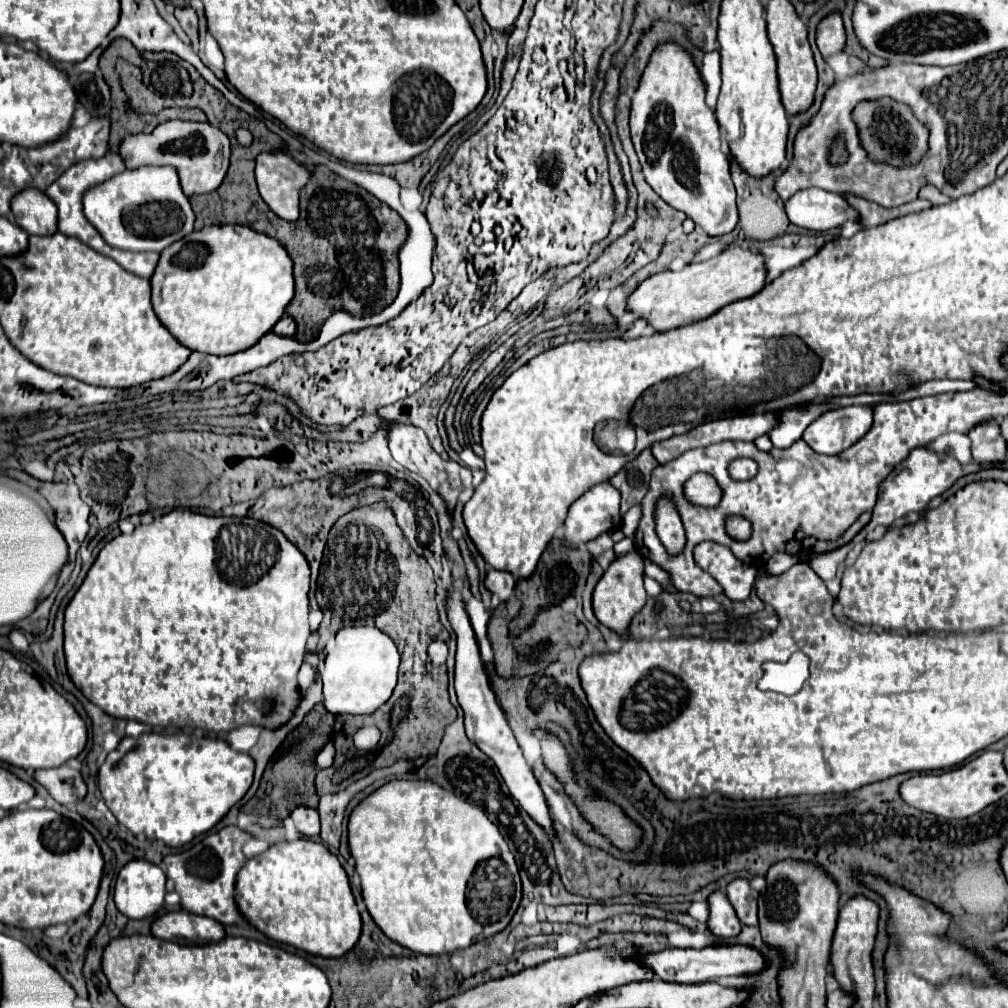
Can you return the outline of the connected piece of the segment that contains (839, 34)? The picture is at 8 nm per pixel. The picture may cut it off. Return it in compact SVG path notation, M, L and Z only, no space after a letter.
M831 14L829 18L821 20L817 28L817 46L823 54L823 58L829 58L831 54L841 54L845 48L845 28L841 22L841 14Z

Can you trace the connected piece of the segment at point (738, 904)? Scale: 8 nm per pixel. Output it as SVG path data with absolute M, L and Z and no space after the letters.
M735 878L727 884L727 898L733 904L741 924L757 926L757 898L759 894L751 888L747 878Z

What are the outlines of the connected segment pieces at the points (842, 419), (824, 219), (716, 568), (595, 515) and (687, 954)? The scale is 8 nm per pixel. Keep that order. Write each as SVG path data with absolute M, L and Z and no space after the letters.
M847 406L823 412L803 432L803 440L819 454L837 455L855 444L873 423L869 406Z
M807 188L785 202L789 220L813 232L825 232L843 226L845 222L859 222L859 212L849 206L841 194L825 192L821 188Z
M701 542L693 550L693 556L697 564L721 584L723 594L729 600L743 602L749 598L755 574L749 574L749 566L741 564L741 560L737 560L733 552L729 552L729 548L725 548L723 544Z
M603 482L603 484L589 488L581 498L577 498L569 506L569 512L565 518L565 532L563 532L565 548L577 550L577 548L585 546L587 542L599 538L603 532L611 532L613 528L621 528L619 504L621 504L621 494L609 482Z
M733 944L733 946L709 946L703 950L695 948L665 948L661 952L649 952L641 958L641 964L653 968L653 972L665 980L665 982L675 982L675 984L699 984L707 982L713 978L723 978L723 976L749 976L753 972L761 972L765 968L765 958L763 954L745 944Z

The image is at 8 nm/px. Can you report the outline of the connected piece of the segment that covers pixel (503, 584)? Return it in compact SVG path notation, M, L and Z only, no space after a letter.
M489 570L487 578L485 578L485 588L491 594L497 594L501 602L509 602L513 596L513 588L515 588L515 578L507 572L499 572L499 570Z

